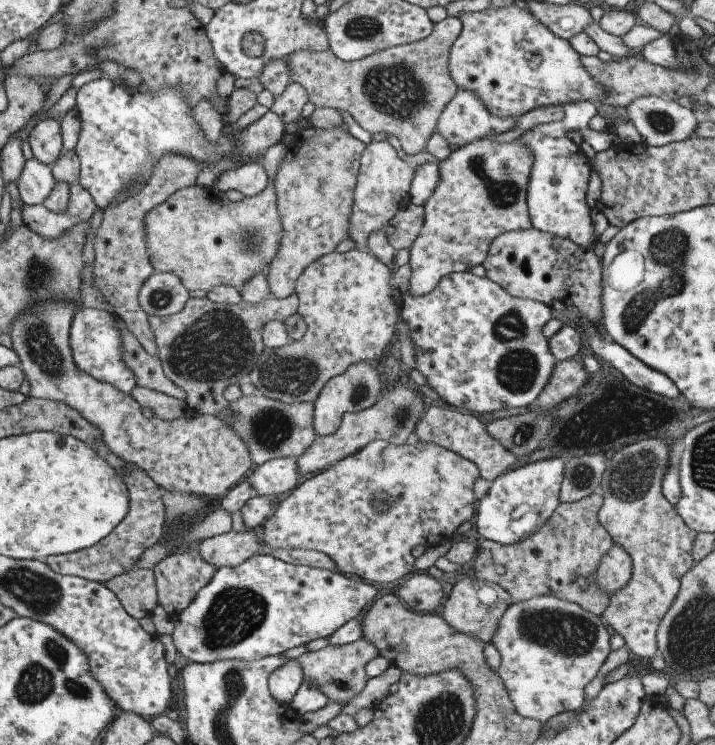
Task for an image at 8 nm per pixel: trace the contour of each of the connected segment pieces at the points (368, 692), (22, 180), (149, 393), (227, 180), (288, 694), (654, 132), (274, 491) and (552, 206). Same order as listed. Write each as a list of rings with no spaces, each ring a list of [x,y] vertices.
[[[390,665],[380,676],[368,678],[363,690],[347,701],[337,717],[341,715],[354,717],[360,709],[373,708],[379,700],[388,696],[389,686],[397,683],[399,676],[401,676],[400,669]]]
[[[35,158],[25,160],[15,183],[19,199],[24,205],[42,205],[54,184],[50,166],[39,164]]]
[[[136,385],[130,394],[139,407],[147,406],[155,416],[159,416],[162,420],[173,420],[179,418],[183,414],[183,410],[187,409],[186,403],[176,400],[167,394],[161,394],[153,389],[147,389]]]
[[[249,163],[233,170],[226,170],[214,178],[212,188],[224,193],[227,190],[234,190],[243,197],[255,196],[262,192],[267,186],[267,174],[261,165]]]
[[[287,660],[275,668],[267,680],[269,696],[282,705],[289,705],[301,682],[301,666],[297,660]]]
[[[652,95],[637,98],[627,104],[625,114],[635,130],[638,131],[642,144],[651,148],[664,147],[668,143],[692,137],[698,124],[689,106]]]
[[[287,456],[267,460],[259,467],[254,466],[246,478],[249,486],[258,496],[277,496],[295,489],[301,482],[301,476],[295,466],[295,457]]]
[[[589,100],[567,102],[563,106],[565,116],[559,122],[539,124],[519,136],[519,142],[533,152],[533,162],[526,188],[527,215],[532,228],[547,234],[565,237],[573,242],[585,242],[595,238],[590,223],[590,212],[585,205],[585,190],[592,171],[587,156],[574,142],[565,138],[565,130],[583,128],[591,114],[597,115],[595,104]]]

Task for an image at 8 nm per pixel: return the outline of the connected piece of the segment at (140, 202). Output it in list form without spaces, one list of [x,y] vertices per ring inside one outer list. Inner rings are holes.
[[[163,154],[147,180],[147,184],[135,194],[129,197],[115,208],[104,209],[103,220],[95,232],[93,239],[93,286],[101,292],[103,300],[111,304],[113,312],[125,324],[125,328],[135,336],[137,342],[145,354],[157,356],[155,340],[148,324],[148,316],[137,304],[137,292],[143,282],[154,273],[149,256],[147,256],[147,242],[145,242],[145,226],[143,216],[153,210],[177,190],[193,187],[195,176],[201,170],[201,164],[193,158],[185,158],[183,154]]]

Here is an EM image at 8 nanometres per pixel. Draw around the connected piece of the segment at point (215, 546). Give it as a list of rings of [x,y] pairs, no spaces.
[[[244,528],[246,532],[225,532],[206,538],[198,546],[199,554],[215,569],[237,566],[256,554],[259,549],[259,529]]]

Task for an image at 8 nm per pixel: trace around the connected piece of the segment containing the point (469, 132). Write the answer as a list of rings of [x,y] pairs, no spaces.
[[[459,88],[439,114],[436,132],[447,144],[463,146],[463,143],[513,130],[516,123],[517,118],[493,116],[473,92]]]

